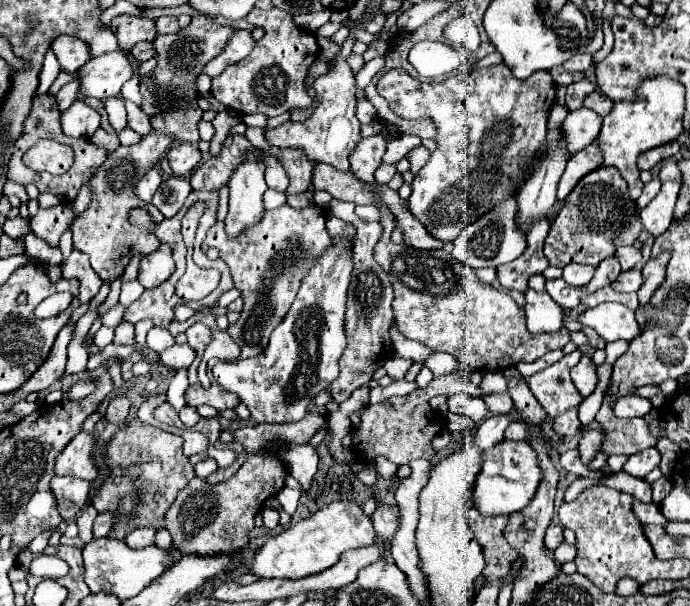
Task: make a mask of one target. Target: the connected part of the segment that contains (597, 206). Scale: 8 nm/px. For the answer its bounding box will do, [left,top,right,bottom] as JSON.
[544,166,636,268]

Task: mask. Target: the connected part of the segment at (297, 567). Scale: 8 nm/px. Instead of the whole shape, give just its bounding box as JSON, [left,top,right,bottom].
[250,500,374,578]

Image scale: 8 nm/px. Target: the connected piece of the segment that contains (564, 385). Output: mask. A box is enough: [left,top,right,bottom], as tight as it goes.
[524,350,584,418]

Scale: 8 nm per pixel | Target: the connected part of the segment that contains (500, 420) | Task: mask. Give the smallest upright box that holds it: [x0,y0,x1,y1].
[476,414,512,448]

